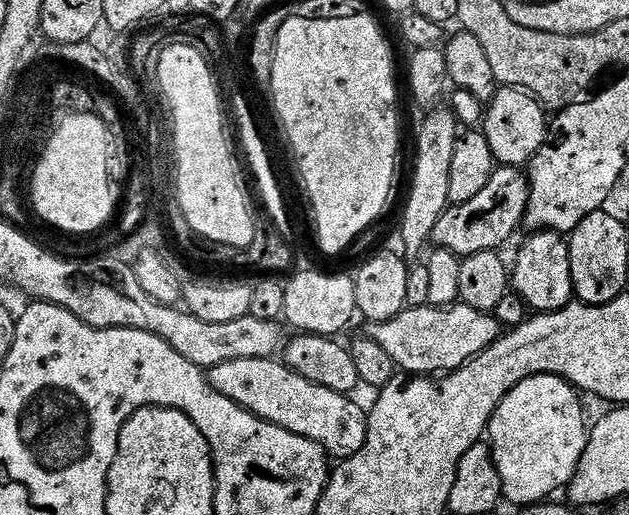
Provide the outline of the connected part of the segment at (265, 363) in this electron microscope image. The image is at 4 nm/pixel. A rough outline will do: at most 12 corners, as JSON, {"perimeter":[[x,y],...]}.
{"perimeter":[[278,358],[225,361],[212,385],[342,461],[368,412]]}

